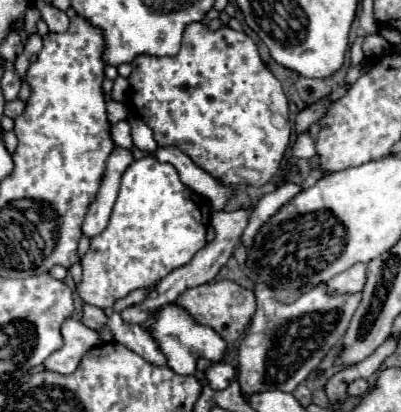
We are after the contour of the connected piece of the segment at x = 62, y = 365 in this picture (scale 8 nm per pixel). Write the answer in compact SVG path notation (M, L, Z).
M68 318L60 330L62 330L64 346L46 358L44 368L58 374L72 374L80 364L82 354L98 346L102 340L94 330L86 328L82 322L76 322L72 318Z

